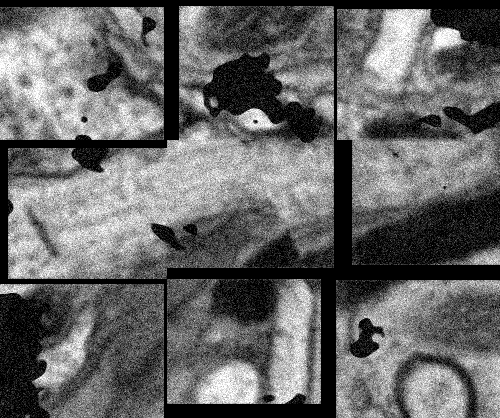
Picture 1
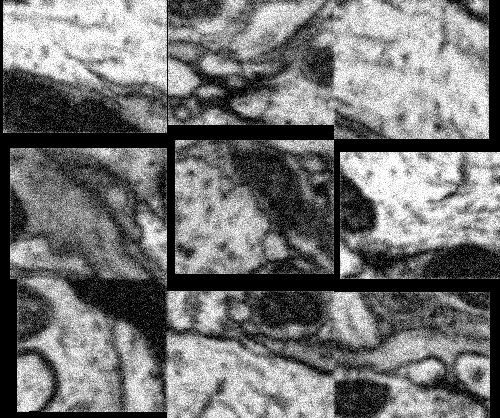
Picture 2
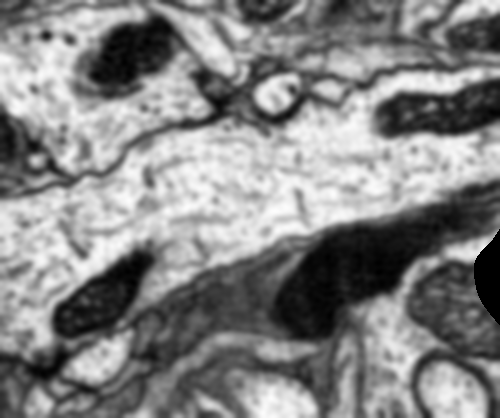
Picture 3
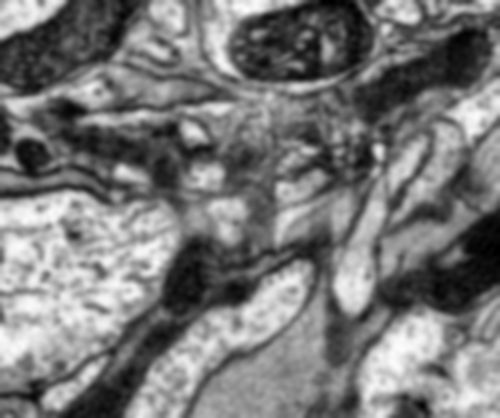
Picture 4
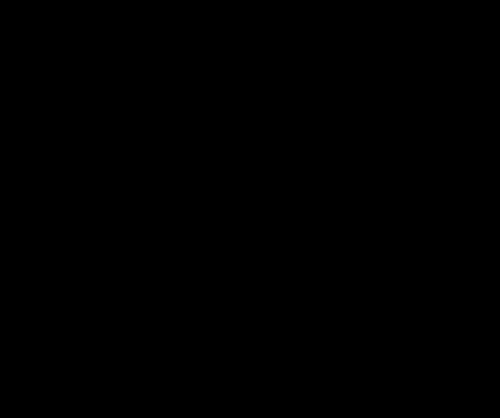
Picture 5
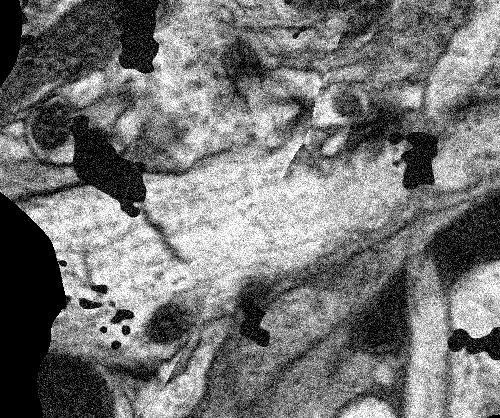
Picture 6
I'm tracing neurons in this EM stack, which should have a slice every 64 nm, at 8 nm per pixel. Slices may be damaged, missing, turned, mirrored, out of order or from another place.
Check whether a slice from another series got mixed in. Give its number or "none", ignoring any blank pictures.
none

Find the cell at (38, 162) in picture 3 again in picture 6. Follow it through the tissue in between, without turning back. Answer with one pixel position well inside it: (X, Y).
(130, 124)

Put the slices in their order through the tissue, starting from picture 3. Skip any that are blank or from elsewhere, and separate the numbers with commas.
3, 2, 1, 6, 4

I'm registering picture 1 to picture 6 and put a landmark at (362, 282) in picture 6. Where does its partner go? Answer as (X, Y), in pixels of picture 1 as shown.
(238, 245)

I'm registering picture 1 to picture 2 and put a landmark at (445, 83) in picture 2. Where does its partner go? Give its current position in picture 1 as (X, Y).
(116, 214)

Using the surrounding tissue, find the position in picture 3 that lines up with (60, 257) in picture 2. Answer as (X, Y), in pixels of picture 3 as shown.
(239, 354)

